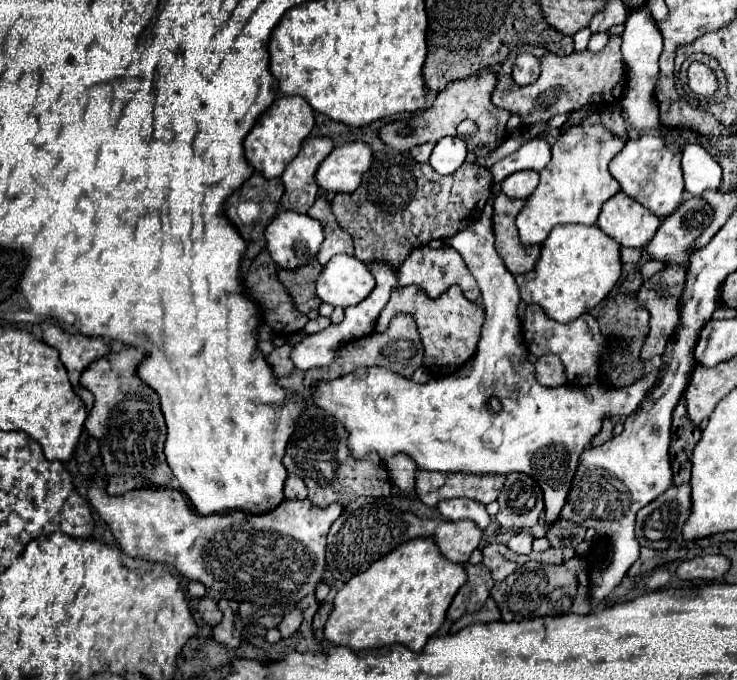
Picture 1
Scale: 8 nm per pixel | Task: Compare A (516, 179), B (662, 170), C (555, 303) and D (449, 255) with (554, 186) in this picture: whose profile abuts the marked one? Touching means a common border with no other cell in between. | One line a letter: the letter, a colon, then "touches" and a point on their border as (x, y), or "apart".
A: touches (535, 187)
B: touches (609, 164)
C: touches (567, 223)
D: apart

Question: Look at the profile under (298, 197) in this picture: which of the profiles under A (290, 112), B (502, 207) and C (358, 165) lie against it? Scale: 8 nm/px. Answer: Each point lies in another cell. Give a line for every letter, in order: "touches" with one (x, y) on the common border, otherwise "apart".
A: touches (295, 156)
B: apart
C: touches (319, 166)

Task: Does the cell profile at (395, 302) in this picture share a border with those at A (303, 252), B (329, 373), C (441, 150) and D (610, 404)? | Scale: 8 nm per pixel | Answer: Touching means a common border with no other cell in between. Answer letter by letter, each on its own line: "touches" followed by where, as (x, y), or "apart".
A: apart
B: touches (417, 331)
C: apart
D: touches (470, 357)

